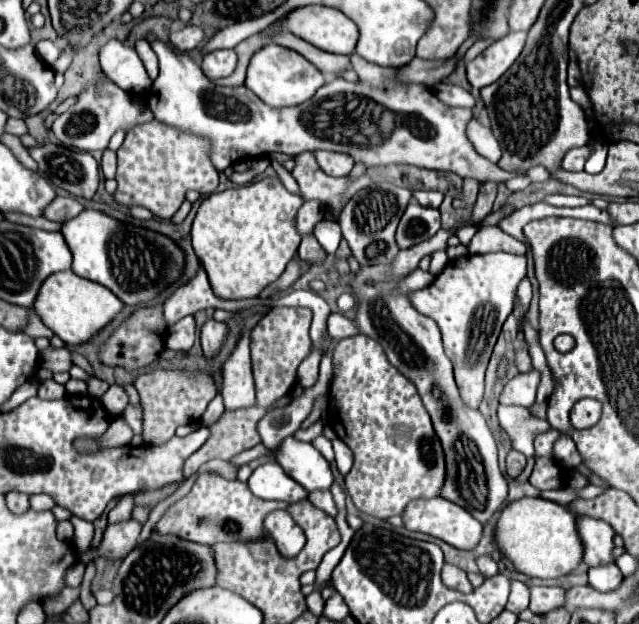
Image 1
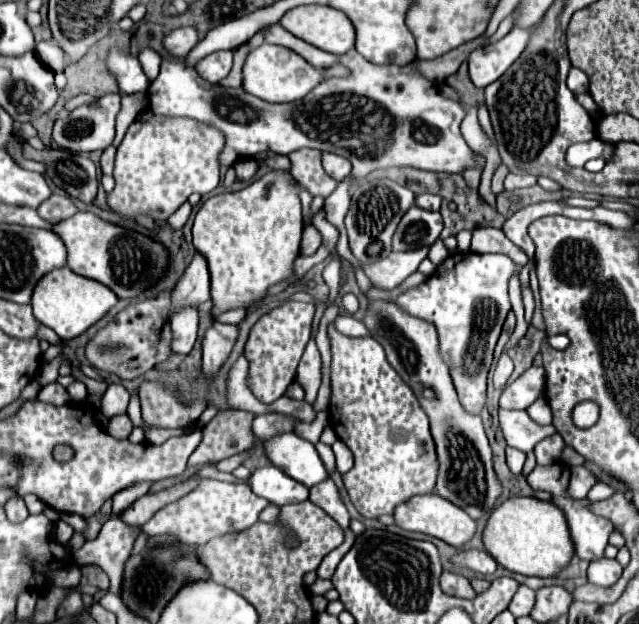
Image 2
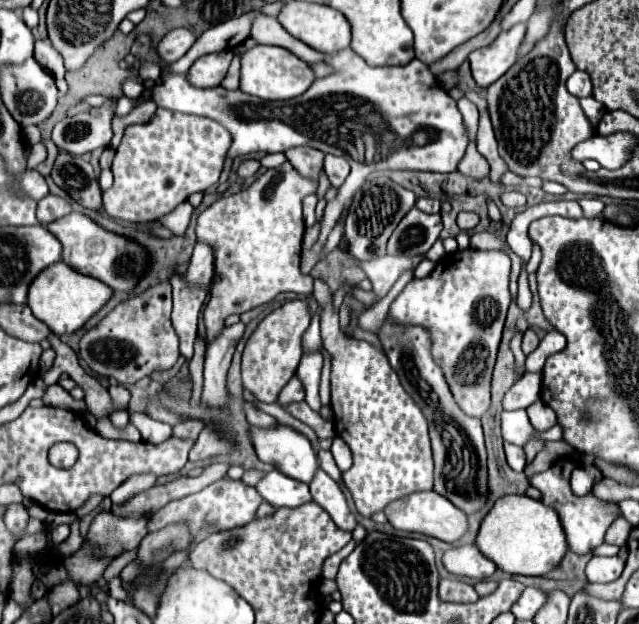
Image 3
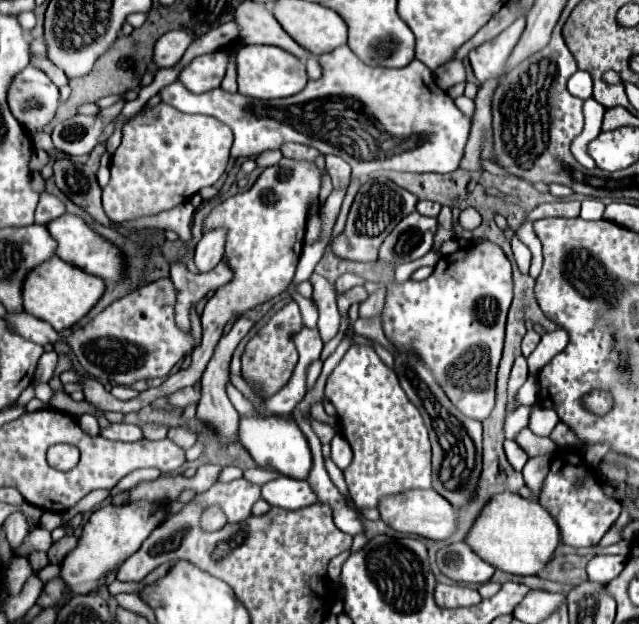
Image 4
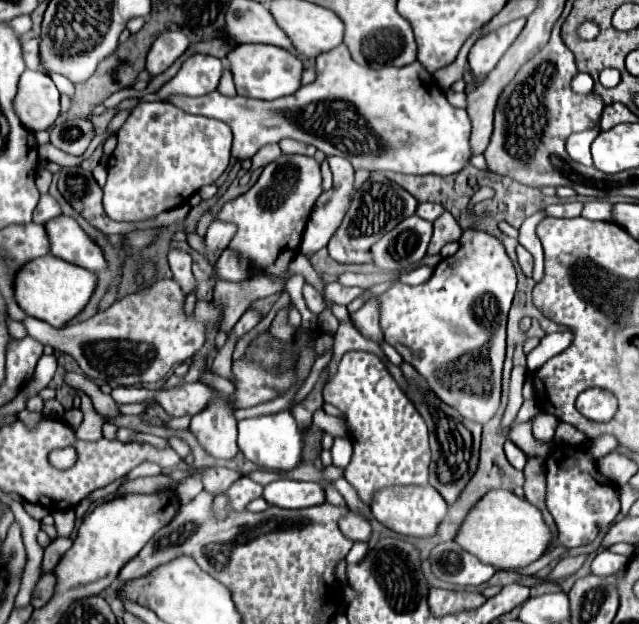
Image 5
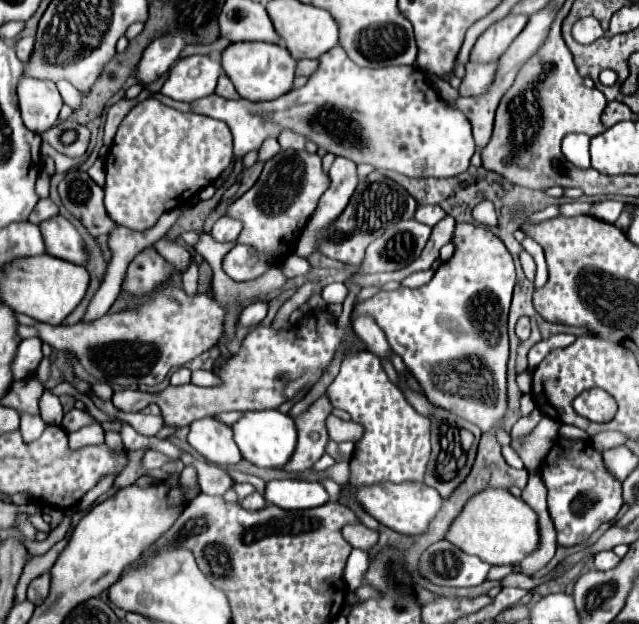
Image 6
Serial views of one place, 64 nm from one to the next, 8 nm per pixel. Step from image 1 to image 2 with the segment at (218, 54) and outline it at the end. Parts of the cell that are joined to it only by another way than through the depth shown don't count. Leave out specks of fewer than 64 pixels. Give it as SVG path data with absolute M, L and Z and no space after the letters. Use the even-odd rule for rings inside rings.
M222 50L222 52L210 54L210 56L202 58L194 68L196 68L196 72L200 72L202 80L208 80L210 84L218 84L222 78L228 76L228 72L232 68L232 52Z

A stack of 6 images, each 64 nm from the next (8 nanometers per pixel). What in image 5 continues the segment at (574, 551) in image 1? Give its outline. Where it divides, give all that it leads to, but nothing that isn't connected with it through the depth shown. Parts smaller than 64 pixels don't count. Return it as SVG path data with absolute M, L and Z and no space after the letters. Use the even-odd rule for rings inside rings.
M510 490L486 492L480 504L468 512L454 538L466 552L472 552L482 562L492 564L496 570L528 566L536 562L550 546L552 534L542 520L542 512L526 498L518 498Z

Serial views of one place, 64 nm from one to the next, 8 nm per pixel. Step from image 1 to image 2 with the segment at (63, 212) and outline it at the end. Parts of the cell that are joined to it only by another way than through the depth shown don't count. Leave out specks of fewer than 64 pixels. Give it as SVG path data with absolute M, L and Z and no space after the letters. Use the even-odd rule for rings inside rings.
M52 194L48 200L44 200L44 204L40 204L40 208L38 208L38 216L48 220L50 224L70 218L76 212L78 212L78 208L74 206L74 202L68 196L56 196L56 194Z

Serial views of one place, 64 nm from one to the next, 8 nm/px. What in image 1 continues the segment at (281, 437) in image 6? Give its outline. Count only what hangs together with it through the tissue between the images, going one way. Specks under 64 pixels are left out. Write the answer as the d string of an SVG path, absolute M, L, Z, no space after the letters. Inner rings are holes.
M288 436L274 450L274 458L284 472L308 492L326 490L332 486L330 464L310 442L300 442L294 436Z

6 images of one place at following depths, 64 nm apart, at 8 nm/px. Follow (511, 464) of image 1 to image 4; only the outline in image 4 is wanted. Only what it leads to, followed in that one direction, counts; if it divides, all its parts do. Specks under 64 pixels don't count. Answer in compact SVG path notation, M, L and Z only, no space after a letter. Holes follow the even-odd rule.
M506 440L506 442L504 442L504 450L506 450L506 456L508 456L508 462L510 462L516 470L522 470L524 464L526 464L526 460L528 460L526 452L524 452L514 440Z

